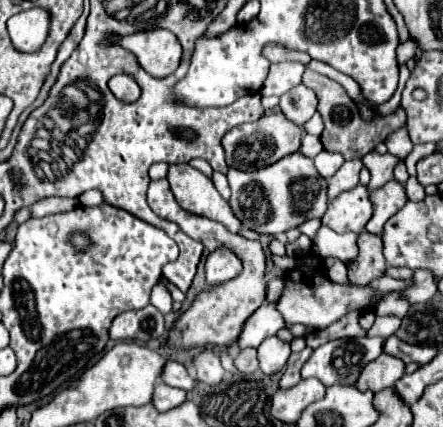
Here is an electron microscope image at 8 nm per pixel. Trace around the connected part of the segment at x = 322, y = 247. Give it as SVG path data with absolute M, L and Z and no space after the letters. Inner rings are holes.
M322 226L312 242L312 254L318 258L326 258L326 256L336 256L340 260L350 260L356 256L358 248L356 248L356 238L358 234L336 234L334 230Z

